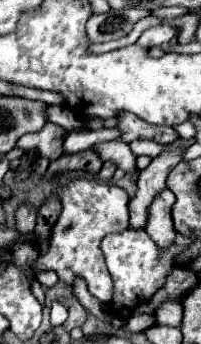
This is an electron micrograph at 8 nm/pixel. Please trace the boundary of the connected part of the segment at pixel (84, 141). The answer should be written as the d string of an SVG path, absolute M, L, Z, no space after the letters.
M100 129L100 131L72 131L64 141L66 153L78 153L90 149L96 141L112 141L118 139L122 133L120 129Z

